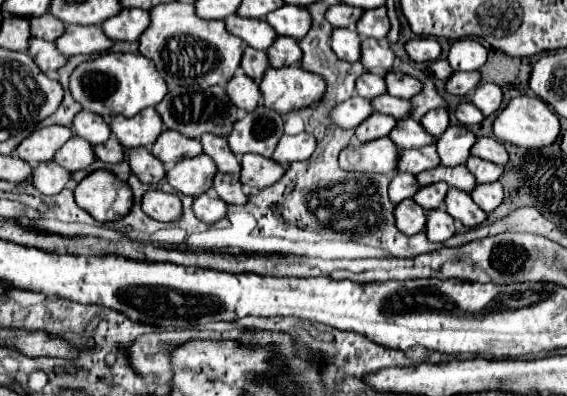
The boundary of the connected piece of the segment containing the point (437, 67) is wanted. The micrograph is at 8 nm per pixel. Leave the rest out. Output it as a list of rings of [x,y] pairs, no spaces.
[[[435,60],[435,62],[429,62],[429,66],[427,66],[427,74],[437,78],[437,80],[447,80],[451,72],[453,70],[449,68],[447,60]]]

